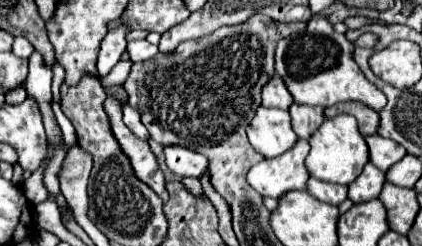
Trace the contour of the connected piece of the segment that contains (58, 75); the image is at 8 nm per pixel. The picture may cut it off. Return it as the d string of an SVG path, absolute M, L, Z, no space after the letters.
M56 62L52 67L53 79L52 79L52 94L53 101L58 101L61 104L61 96L60 96L60 86L64 82L65 71L61 67L61 65Z

